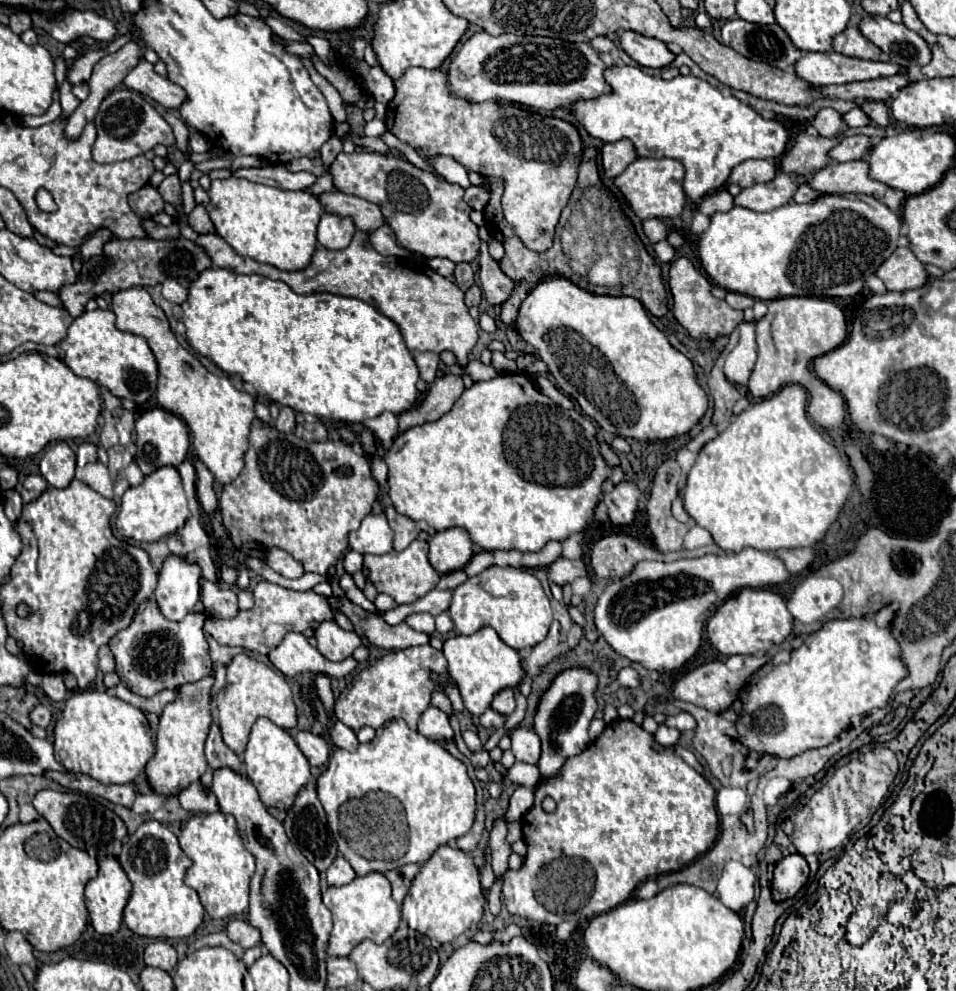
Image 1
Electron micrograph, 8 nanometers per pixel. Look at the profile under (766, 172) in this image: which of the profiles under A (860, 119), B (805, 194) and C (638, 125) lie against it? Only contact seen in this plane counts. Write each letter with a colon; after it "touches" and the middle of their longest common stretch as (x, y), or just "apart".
A: apart
B: apart
C: touches (747, 160)

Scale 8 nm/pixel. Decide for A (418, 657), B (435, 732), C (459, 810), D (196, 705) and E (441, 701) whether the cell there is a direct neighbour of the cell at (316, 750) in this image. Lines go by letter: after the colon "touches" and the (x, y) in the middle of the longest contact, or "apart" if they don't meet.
A: apart
B: apart
C: touches (329, 756)
D: apart
E: apart

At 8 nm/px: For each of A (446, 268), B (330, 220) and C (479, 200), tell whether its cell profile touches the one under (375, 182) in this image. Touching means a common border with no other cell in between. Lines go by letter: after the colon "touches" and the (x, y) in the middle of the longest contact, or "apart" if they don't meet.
A: touches (444, 258)
B: apart
C: touches (465, 200)

